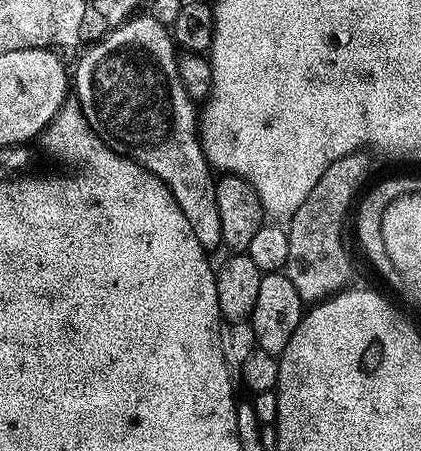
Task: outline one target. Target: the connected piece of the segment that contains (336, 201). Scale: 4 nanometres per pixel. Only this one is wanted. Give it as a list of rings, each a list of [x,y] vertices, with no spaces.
[[[361,155],[345,161],[336,160],[324,176],[316,180],[316,188],[308,192],[308,200],[304,200],[288,219],[288,260],[284,272],[292,284],[296,284],[296,292],[300,292],[303,303],[316,304],[349,283],[346,281],[350,278],[350,258],[342,247],[342,221],[346,213],[348,218],[360,191],[371,177],[366,167],[367,158]]]

